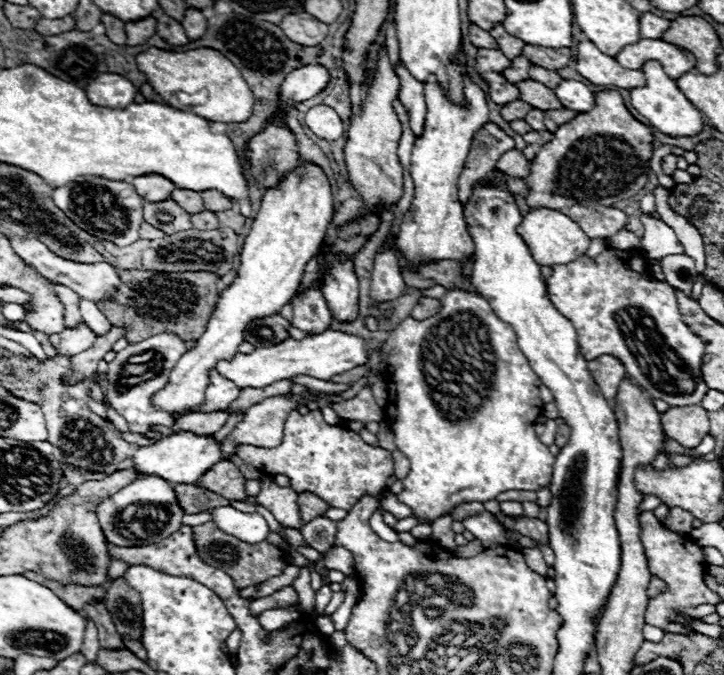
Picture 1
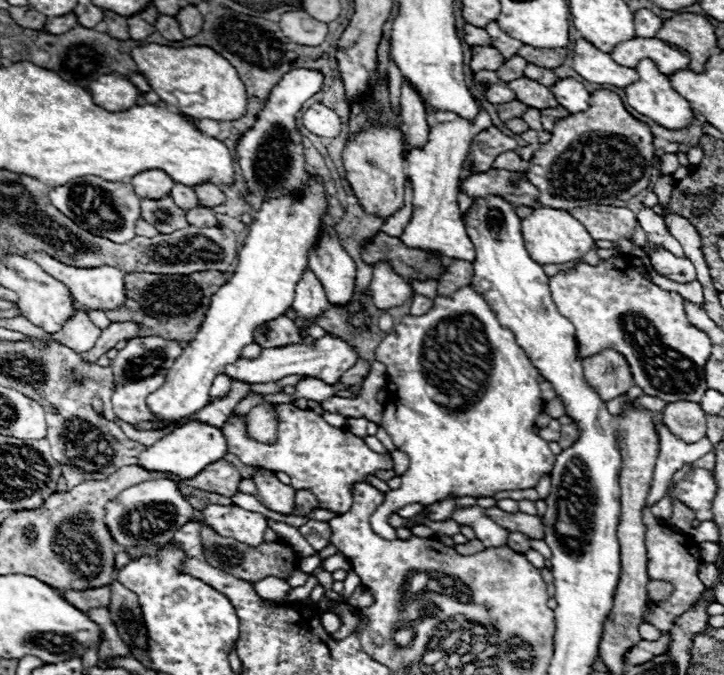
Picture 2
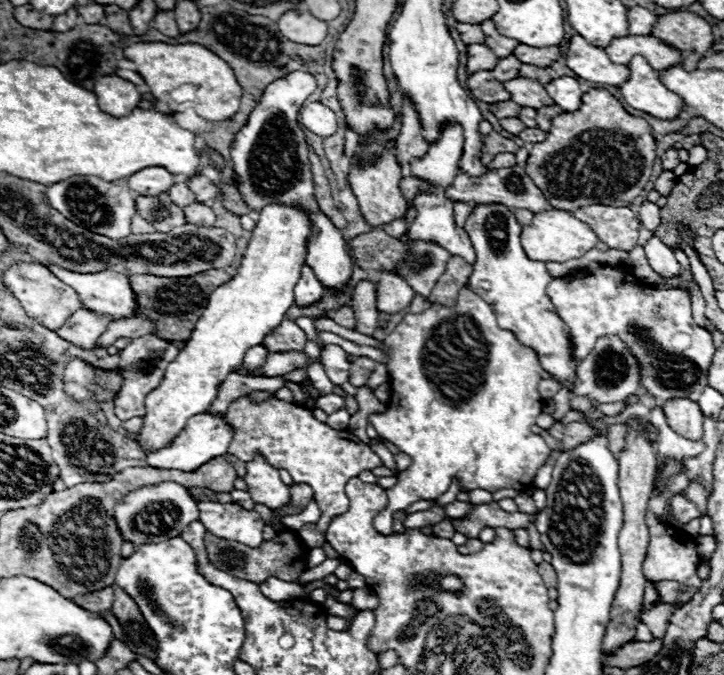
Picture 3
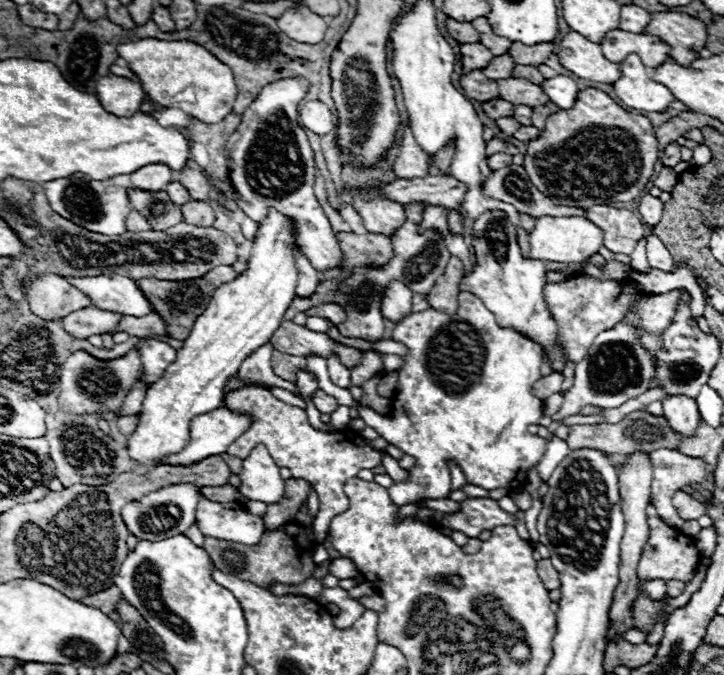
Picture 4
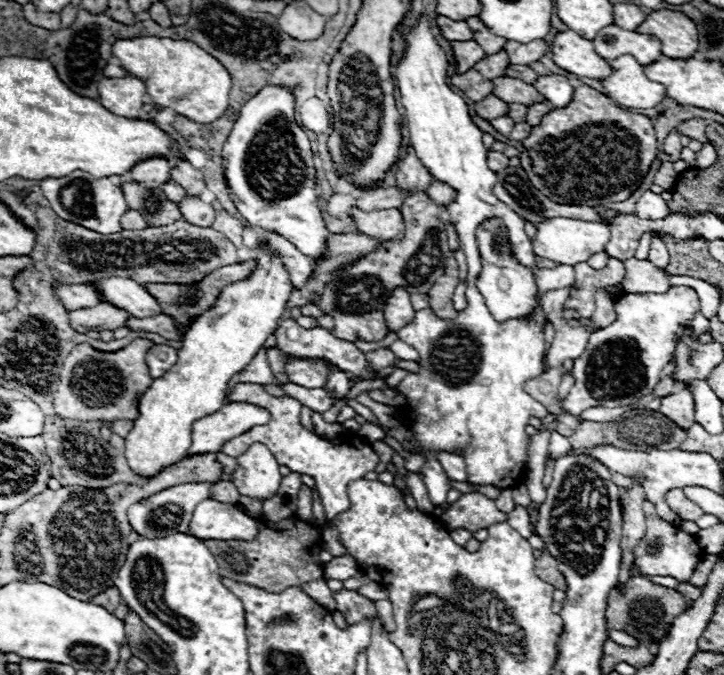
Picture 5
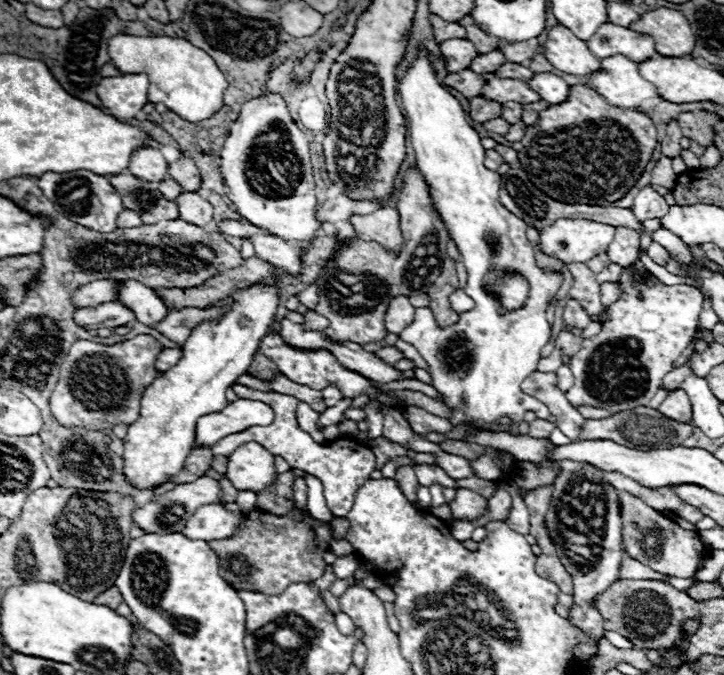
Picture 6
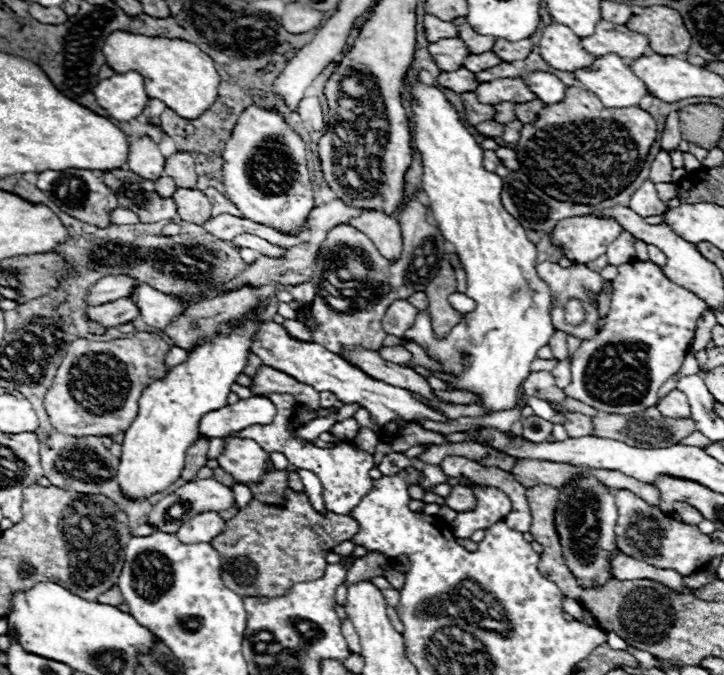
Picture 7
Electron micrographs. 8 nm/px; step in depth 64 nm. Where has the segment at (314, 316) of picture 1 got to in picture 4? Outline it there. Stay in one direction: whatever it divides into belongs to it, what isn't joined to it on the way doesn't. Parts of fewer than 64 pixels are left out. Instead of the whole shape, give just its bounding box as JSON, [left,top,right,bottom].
[294,248,318,296]

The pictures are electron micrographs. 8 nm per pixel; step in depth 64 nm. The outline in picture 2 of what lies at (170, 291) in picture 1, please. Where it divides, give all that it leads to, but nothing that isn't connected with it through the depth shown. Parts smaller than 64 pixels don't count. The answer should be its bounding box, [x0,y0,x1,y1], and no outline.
[106,270,228,342]

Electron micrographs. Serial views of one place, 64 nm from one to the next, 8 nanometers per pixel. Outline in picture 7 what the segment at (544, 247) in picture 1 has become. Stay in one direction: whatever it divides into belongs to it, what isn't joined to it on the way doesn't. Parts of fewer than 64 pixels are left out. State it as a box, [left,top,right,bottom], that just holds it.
[552,216,622,264]

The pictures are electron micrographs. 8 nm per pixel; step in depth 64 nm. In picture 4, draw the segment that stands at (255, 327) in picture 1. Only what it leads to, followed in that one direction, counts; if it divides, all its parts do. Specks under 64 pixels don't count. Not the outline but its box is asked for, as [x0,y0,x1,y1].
[270,320,362,370]

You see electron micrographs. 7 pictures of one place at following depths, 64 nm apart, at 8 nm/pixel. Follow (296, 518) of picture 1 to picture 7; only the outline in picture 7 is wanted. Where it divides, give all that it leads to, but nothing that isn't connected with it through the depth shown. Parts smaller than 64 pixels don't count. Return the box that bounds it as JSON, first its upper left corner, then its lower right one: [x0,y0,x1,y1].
[216,436,270,482]

